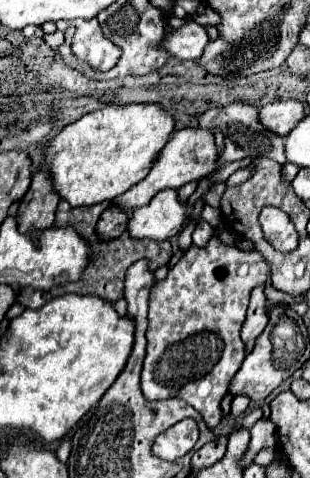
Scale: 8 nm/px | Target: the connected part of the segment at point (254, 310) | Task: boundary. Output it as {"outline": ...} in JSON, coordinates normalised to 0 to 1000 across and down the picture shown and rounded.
{"outline":[[[826,598],[813,607],[813,623],[806,623],[806,640],[800,640],[800,661],[794,674],[781,678],[781,715],[794,724],[794,732],[806,736],[826,707],[852,695],[865,678],[865,649],[858,649],[858,619],[852,619],[852,598]]]}

